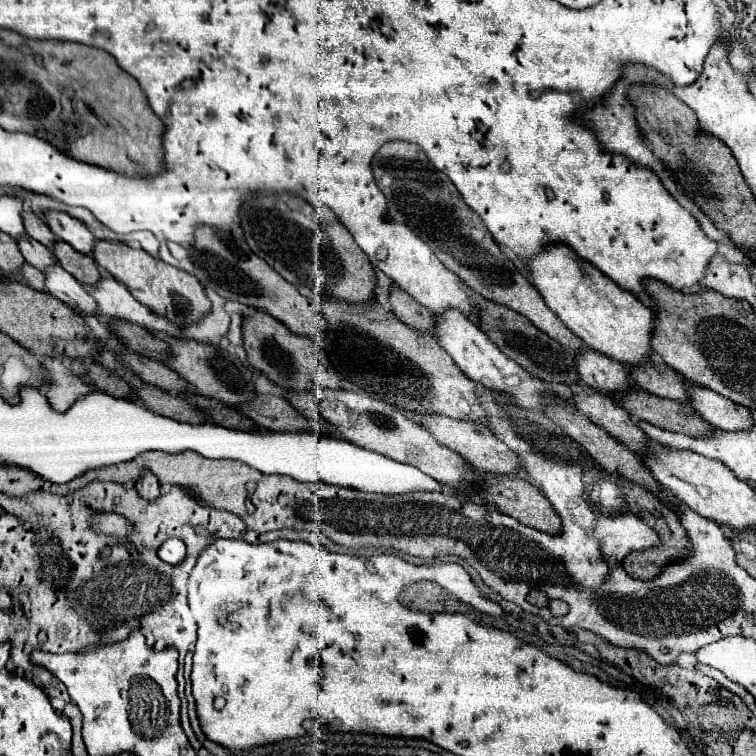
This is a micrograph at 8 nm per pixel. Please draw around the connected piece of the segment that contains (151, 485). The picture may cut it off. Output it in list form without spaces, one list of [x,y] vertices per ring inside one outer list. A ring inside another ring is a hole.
[[[145,471],[143,473],[143,479],[139,483],[135,483],[135,489],[141,497],[145,499],[157,499],[159,495],[159,483],[157,483],[157,477],[151,473],[151,471]]]

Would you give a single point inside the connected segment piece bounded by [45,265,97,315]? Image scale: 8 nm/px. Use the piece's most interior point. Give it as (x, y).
(62, 285)

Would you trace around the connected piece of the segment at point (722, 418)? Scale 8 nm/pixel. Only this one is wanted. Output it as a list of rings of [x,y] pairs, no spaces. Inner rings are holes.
[[[691,387],[693,409],[711,425],[721,431],[749,431],[753,427],[753,415],[747,407],[737,405],[711,389]]]

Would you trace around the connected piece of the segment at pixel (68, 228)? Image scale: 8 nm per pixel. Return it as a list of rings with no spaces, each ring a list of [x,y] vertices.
[[[47,211],[45,213],[45,223],[57,235],[57,239],[67,241],[75,251],[85,253],[85,255],[93,253],[97,237],[81,221],[69,217],[67,213],[63,215],[59,211]]]

